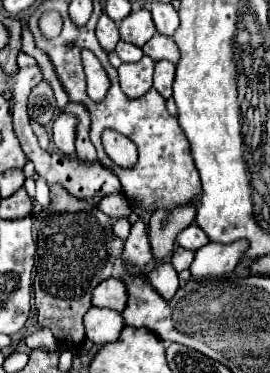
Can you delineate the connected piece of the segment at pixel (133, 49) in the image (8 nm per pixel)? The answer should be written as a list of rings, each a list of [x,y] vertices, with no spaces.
[[[119,41],[115,51],[117,51],[117,55],[121,57],[123,63],[133,63],[133,61],[139,61],[143,57],[143,51],[137,45],[131,45],[131,43],[125,43],[125,41]]]

